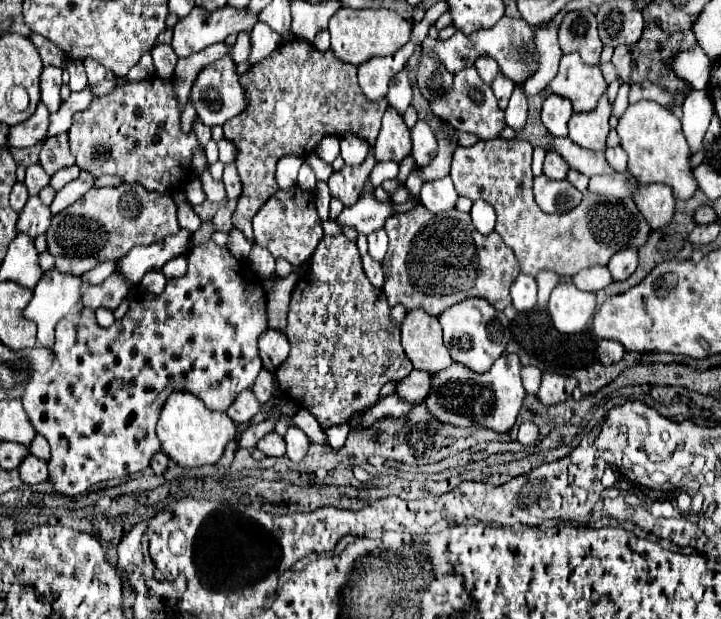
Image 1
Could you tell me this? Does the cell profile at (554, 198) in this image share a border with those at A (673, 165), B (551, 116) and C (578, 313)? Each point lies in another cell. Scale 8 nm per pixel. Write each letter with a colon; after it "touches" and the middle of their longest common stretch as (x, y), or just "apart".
A: apart
B: apart
C: apart

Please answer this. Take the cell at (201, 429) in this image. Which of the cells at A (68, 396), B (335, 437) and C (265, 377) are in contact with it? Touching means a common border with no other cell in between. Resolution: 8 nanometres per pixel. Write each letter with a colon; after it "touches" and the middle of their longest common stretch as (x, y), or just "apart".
A: touches (165, 403)
B: apart
C: apart

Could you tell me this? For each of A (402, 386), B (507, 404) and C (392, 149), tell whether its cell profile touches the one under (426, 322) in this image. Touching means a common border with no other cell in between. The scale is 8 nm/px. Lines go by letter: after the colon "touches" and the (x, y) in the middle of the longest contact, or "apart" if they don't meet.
A: touches (422, 370)
B: touches (442, 369)
C: apart

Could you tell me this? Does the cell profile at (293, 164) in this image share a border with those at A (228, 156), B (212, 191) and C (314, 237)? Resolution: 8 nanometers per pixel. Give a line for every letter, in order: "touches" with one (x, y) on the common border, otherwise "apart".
A: apart
B: apart
C: touches (288, 189)

